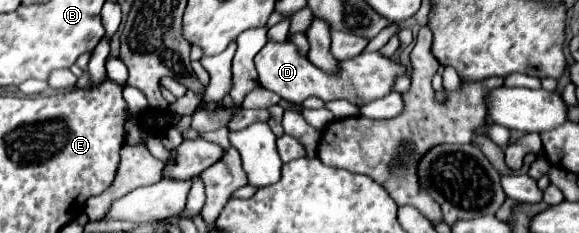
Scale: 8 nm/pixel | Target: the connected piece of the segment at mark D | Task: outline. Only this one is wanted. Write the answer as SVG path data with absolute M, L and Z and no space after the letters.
M289 40L277 44L277 42L267 42L263 46L263 50L259 50L259 54L255 56L255 68L259 72L259 84L275 94L279 94L283 100L289 102L297 102L301 104L305 98L309 96L319 96L323 102L335 100L335 98L345 98L357 107L387 96L393 86L395 86L395 78L397 76L405 76L407 68L401 62L393 62L391 58L383 58L383 54L379 52L369 52L369 54L361 54L361 62L349 62L345 68L343 64L339 74L325 74L321 72L317 66L313 66L307 58L303 58L297 50L297 46Z

